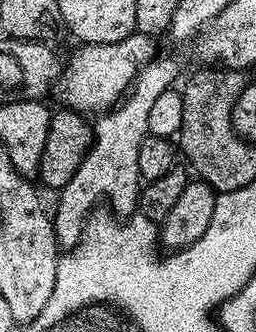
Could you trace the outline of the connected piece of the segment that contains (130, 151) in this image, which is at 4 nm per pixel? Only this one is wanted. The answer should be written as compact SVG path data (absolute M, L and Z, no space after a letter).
M156 56L135 76L135 81L123 100L94 122L91 150L85 155L81 167L77 167L77 175L73 175L66 187L57 193L59 206L53 209L53 220L60 250L70 251L81 240L83 226L89 214L98 206L95 205L98 201L107 197L108 203L112 205L110 208L123 219L130 218L131 212L136 212L141 188L137 150L141 147L141 139L149 135L149 111L157 100L157 95L172 88L180 80L178 77L179 65L173 58Z

